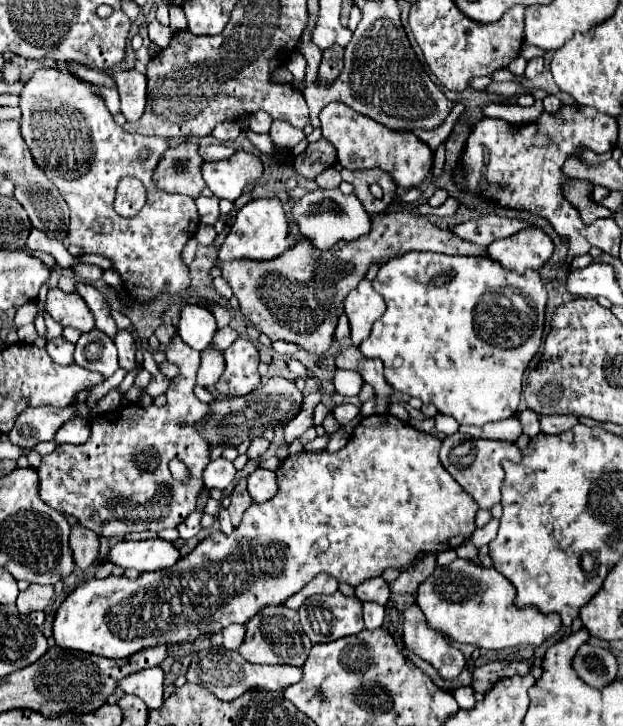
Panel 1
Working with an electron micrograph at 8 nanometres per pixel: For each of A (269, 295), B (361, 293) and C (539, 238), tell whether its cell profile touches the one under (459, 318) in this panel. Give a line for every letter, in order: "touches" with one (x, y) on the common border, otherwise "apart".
A: touches (434, 251)
B: touches (380, 315)
C: touches (507, 268)

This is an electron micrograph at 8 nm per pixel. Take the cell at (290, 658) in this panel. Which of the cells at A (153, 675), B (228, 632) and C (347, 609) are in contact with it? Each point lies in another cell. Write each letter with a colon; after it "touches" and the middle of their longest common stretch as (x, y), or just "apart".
A: apart
B: touches (244, 636)
C: touches (302, 628)

